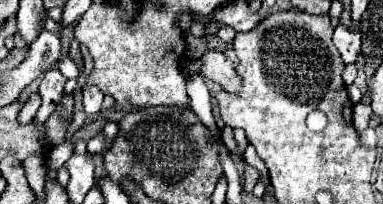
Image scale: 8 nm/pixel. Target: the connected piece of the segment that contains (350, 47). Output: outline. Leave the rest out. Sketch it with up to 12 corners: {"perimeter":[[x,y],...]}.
{"perimeter":[[335,27],[333,43],[345,63],[361,53],[361,33]]}

